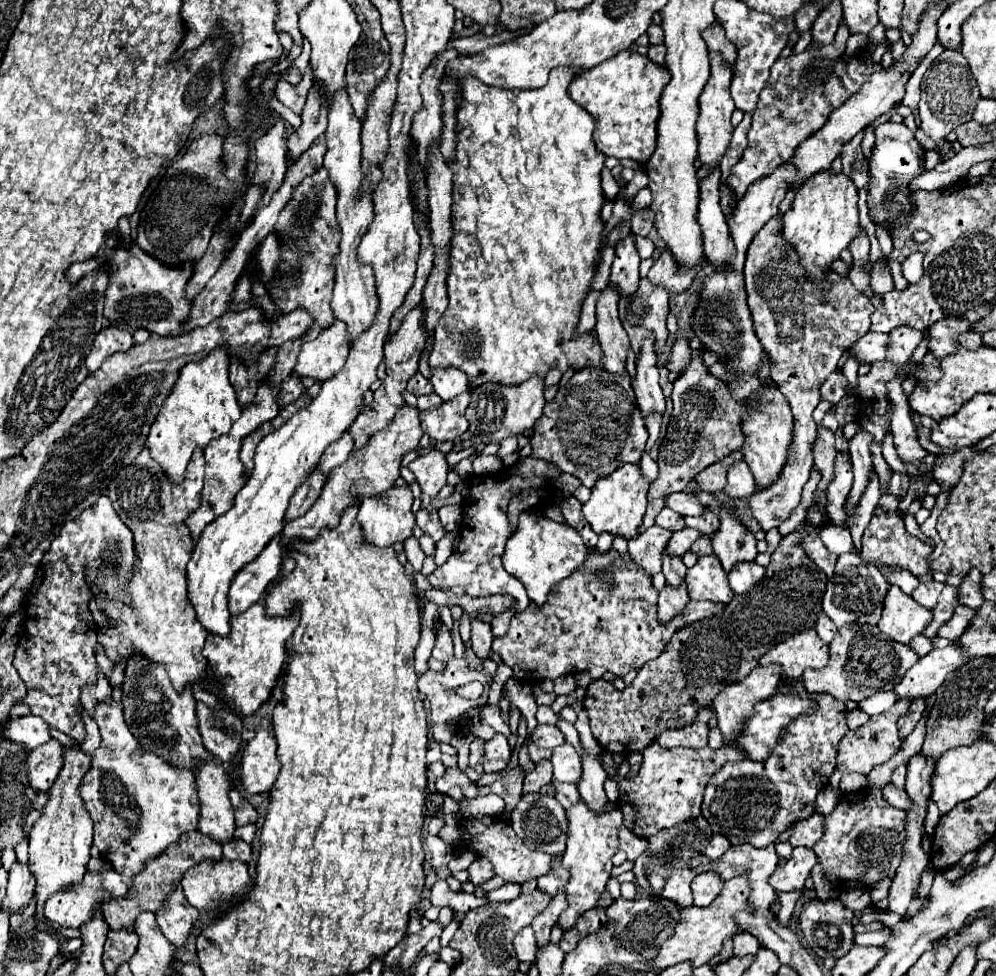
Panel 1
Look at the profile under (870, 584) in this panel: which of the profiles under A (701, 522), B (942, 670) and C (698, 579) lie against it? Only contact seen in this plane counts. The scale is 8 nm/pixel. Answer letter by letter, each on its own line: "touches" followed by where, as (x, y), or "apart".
A: apart
B: apart
C: apart

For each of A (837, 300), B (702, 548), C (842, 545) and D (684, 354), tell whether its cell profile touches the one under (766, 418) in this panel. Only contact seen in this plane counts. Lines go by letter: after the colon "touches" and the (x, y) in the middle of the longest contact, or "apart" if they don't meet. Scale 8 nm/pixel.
A: touches (792, 434)
B: apart
C: apart
D: apart

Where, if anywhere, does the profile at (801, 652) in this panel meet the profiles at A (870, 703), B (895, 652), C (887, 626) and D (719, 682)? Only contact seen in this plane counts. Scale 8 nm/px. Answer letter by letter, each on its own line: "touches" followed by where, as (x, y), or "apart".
A: apart
B: touches (821, 668)
C: apart
D: touches (782, 641)

